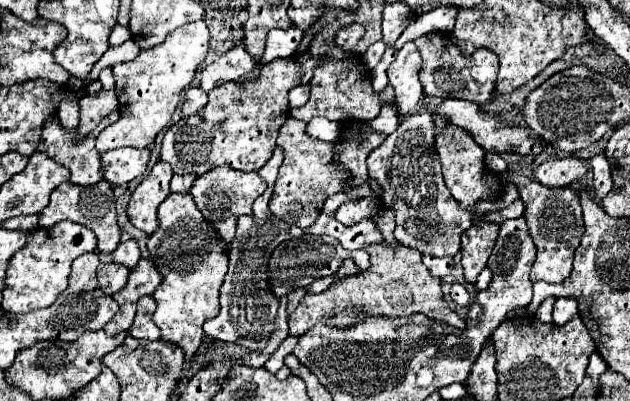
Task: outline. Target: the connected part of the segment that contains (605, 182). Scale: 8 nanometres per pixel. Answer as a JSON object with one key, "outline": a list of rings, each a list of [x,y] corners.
{"outline":[[[597,154],[591,158],[591,168],[593,168],[593,198],[601,200],[613,188],[609,162],[603,154]]]}

